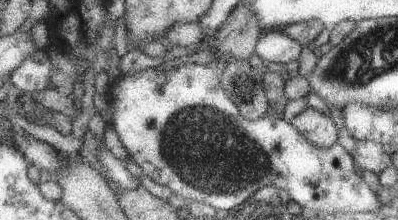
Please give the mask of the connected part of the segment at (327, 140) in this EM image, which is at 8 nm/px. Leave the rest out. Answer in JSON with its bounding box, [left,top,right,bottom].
[291,107,339,148]

